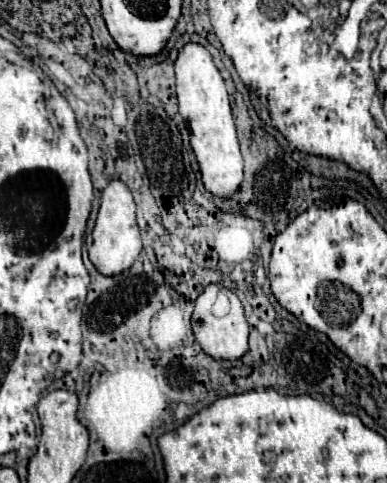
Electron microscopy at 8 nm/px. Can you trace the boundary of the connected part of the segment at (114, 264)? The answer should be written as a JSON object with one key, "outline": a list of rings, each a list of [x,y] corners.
{"outline":[[[114,179],[102,191],[102,205],[98,211],[98,219],[96,219],[92,237],[94,237],[94,243],[88,249],[90,261],[106,277],[112,277],[112,275],[118,275],[118,273],[130,269],[132,263],[138,259],[142,243],[140,243],[140,231],[138,231],[136,215],[134,215],[134,199],[122,181]]]}

